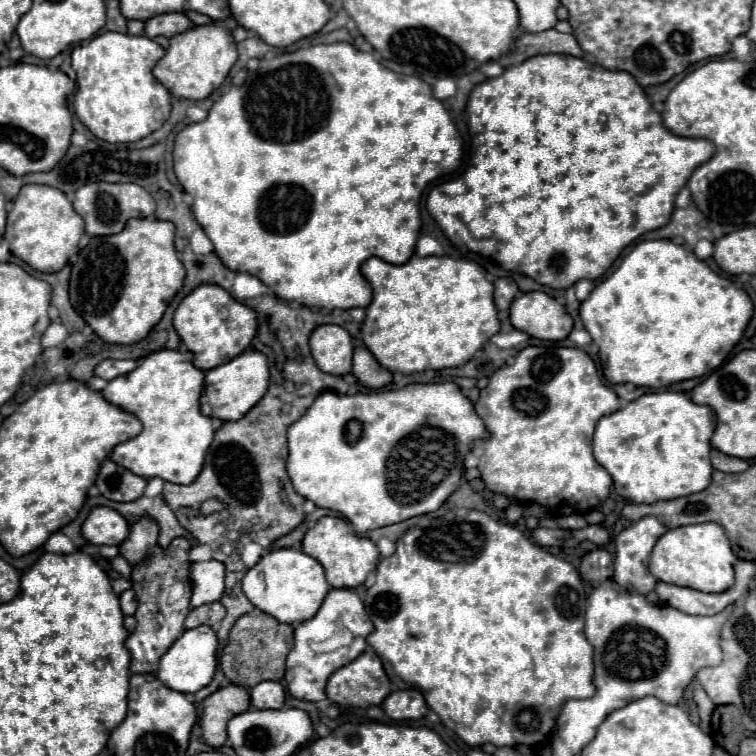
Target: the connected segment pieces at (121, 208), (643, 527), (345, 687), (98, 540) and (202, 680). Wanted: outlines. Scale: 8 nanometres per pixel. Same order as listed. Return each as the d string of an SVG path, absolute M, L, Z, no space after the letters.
M95 182L95 184L85 184L83 188L77 190L73 208L85 220L85 232L89 236L109 236L121 232L129 218L151 216L155 212L155 200L147 190L139 188L137 184Z
M645 516L639 522L631 524L629 528L625 528L617 538L615 538L615 546L617 546L617 554L615 554L615 572L613 572L613 580L619 586L629 586L639 594L647 594L655 588L657 580L655 576L651 576L649 568L647 568L647 560L651 556L651 548L655 546L655 540L659 540L659 536L663 536L663 532L667 532L667 526L657 518L657 516Z
M367 648L351 664L347 664L331 674L331 678L327 680L325 692L327 692L327 698L333 704L337 704L341 710L345 710L345 712L359 712L361 710L363 712L369 706L381 706L381 702L391 692L391 682L383 670L381 658L371 648Z
M97 506L89 512L87 520L83 522L83 536L91 544L107 544L107 546L119 546L129 536L129 524L127 520L115 512L113 508Z
M203 624L203 626L197 626L197 628L185 630L183 636L179 640L175 640L175 644L163 654L163 658L159 662L157 678L171 690L197 692L197 690L205 688L215 676L217 648L219 648L219 638L217 638L217 632L211 626Z

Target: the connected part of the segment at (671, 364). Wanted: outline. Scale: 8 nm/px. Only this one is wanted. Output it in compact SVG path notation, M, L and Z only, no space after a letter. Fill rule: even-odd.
M643 240L643 242L635 244L635 248L623 258L619 268L611 276L607 276L605 280L601 280L595 286L595 290L589 294L589 298L581 304L581 320L583 320L585 328L587 328L587 332L591 334L593 342L599 346L599 360L601 360L605 378L611 384L631 382L635 386L647 386L647 388L665 388L665 386L669 386L673 382L681 382L681 380L689 380L689 378L699 378L699 376L705 376L707 372L713 372L715 368L719 368L723 364L723 360L731 354L731 348L743 336L751 316L753 316L753 302L751 302L751 298L741 288L737 288L729 278L723 278L717 272L713 272L691 250L687 250L685 246L675 244L671 240Z

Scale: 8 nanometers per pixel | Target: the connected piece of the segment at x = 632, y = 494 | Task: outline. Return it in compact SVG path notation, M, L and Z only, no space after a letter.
M651 392L625 408L603 416L593 436L595 460L613 476L617 494L637 504L675 500L711 484L711 434L717 426L713 408L695 404L683 392Z

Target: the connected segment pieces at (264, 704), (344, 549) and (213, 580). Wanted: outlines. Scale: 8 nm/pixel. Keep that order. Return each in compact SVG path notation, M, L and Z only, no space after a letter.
M259 682L251 688L251 704L255 708L281 708L285 702L285 688L281 682Z
M323 516L317 520L317 524L307 530L303 538L303 552L319 560L325 568L327 582L333 588L357 588L365 582L365 578L377 568L379 562L379 550L377 546L367 538L353 532L349 522L345 522L339 516Z
M217 560L191 564L191 608L207 602L217 602L225 590L225 566Z

